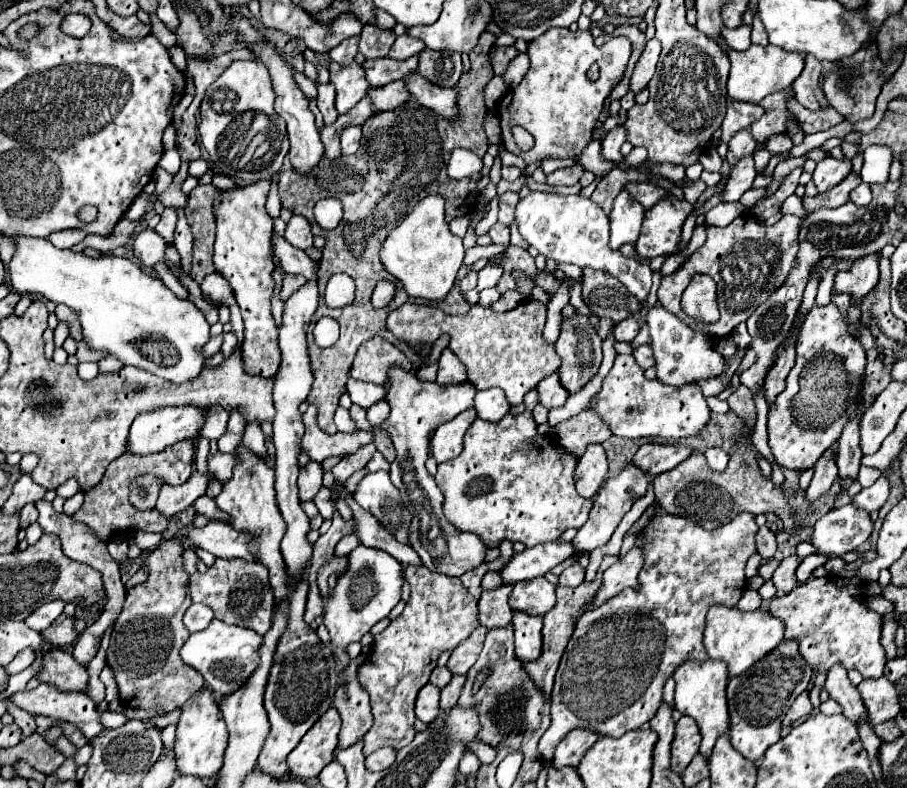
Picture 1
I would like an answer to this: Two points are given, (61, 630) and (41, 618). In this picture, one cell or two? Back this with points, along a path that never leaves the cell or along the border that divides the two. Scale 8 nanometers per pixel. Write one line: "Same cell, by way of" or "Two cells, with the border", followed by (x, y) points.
Two cells, with the border (40, 632), (50, 627), (50, 625), (52, 625), (52, 623), (55, 623), (55, 620), (59, 618), (61, 614), (63, 614)

